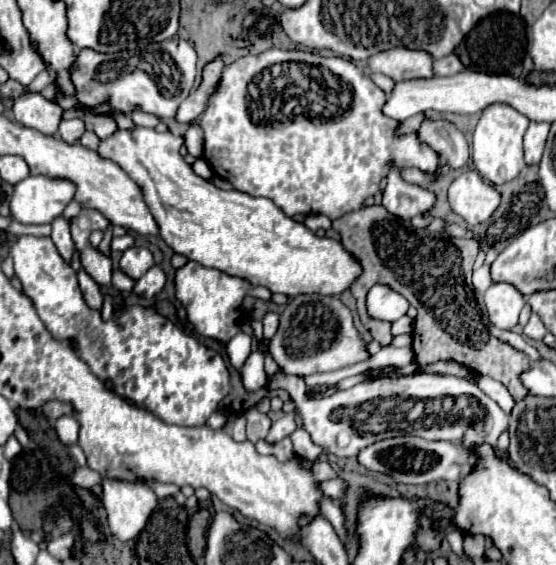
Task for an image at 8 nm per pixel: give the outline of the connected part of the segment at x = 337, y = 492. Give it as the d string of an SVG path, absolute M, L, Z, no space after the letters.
M339 478L325 481L320 484L320 489L327 497L338 499L344 497L347 490L347 483Z

